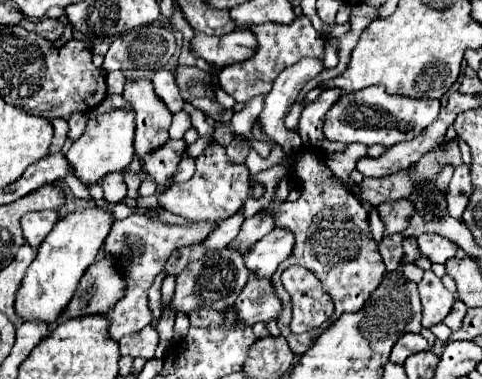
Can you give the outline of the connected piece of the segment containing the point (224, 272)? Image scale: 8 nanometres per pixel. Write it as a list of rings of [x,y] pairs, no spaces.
[[[224,247],[222,251],[208,251],[206,257],[188,263],[186,269],[178,275],[172,307],[180,309],[182,313],[192,313],[194,309],[202,309],[202,307],[224,311],[236,301],[246,281],[248,281],[248,269],[244,267],[242,255],[238,251],[230,247]]]

